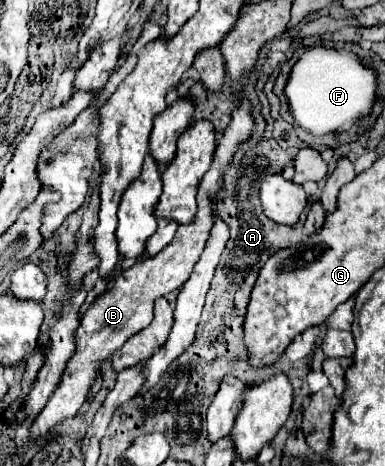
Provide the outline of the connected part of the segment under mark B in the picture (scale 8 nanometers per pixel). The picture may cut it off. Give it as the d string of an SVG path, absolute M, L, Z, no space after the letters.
M247 100L241 102L241 108L237 108L233 112L233 120L227 126L227 130L223 132L223 136L219 138L219 146L215 150L211 168L207 170L207 174L203 176L203 180L199 182L199 192L197 192L197 218L193 224L189 226L179 226L175 232L175 238L171 244L167 244L167 248L163 248L157 256L135 262L131 268L123 270L107 288L107 292L103 292L103 296L99 296L91 308L83 314L81 326L77 328L77 350L75 354L69 358L67 368L63 372L61 378L61 386L53 392L51 400L47 402L47 408L33 420L31 424L31 440L37 440L39 436L45 436L49 432L55 430L57 424L61 424L65 418L73 418L77 414L77 410L81 408L85 396L87 396L87 388L91 388L91 380L95 380L95 374L101 366L101 362L105 358L109 358L115 350L119 350L129 336L141 332L147 324L151 324L151 316L153 316L153 302L155 298L173 292L177 288L181 288L187 282L187 276L191 274L191 268L195 266L195 260L199 260L201 252L203 252L206 242L209 238L209 230L213 224L213 206L211 202L215 200L215 194L219 190L223 172L237 146L249 138L251 130L253 130L253 118L251 118L251 104Z

